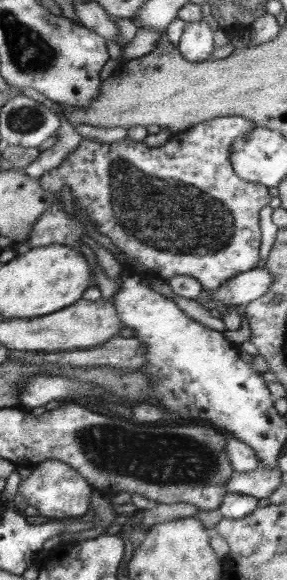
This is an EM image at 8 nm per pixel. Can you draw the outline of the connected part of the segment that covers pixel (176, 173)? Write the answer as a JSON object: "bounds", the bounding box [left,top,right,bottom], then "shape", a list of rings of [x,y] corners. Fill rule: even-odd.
{"bounds":[22,116,270,293],"shape":[[[240,116],[212,118],[196,126],[189,127],[184,131],[173,134],[165,144],[158,147],[147,147],[142,142],[134,141],[128,138],[128,136],[118,142],[112,143],[102,143],[100,141],[82,138],[82,140],[78,142],[78,146],[72,150],[70,155],[66,156],[65,160],[62,160],[62,163],[60,163],[58,167],[55,167],[54,170],[46,171],[44,175],[39,177],[38,184],[40,184],[40,188],[50,192],[50,194],[54,196],[54,201],[50,203],[50,207],[44,211],[44,214],[40,215],[40,218],[35,221],[30,238],[24,243],[22,250],[64,245],[65,247],[72,248],[74,251],[78,251],[79,232],[84,231],[84,228],[77,218],[77,213],[86,213],[90,224],[96,228],[99,234],[108,237],[120,254],[124,254],[126,258],[130,258],[130,260],[134,260],[146,267],[146,273],[152,273],[154,278],[167,280],[176,276],[187,276],[193,278],[201,286],[201,290],[204,290],[206,293],[216,291],[218,287],[229,282],[229,280],[236,275],[248,271],[248,269],[254,269],[254,263],[258,261],[258,247],[260,247],[258,211],[260,211],[260,208],[263,208],[264,205],[268,205],[268,199],[270,199],[270,197],[268,197],[268,193],[266,193],[266,187],[262,184],[250,183],[249,180],[238,178],[237,172],[234,171],[233,164],[231,164],[229,160],[229,151],[232,142],[236,141],[238,137],[242,137],[242,135],[248,133],[254,125],[253,120],[244,119]],[[63,185],[67,185],[70,189],[73,213],[75,213],[74,218],[64,214],[65,212],[60,199],[60,192]]]}

